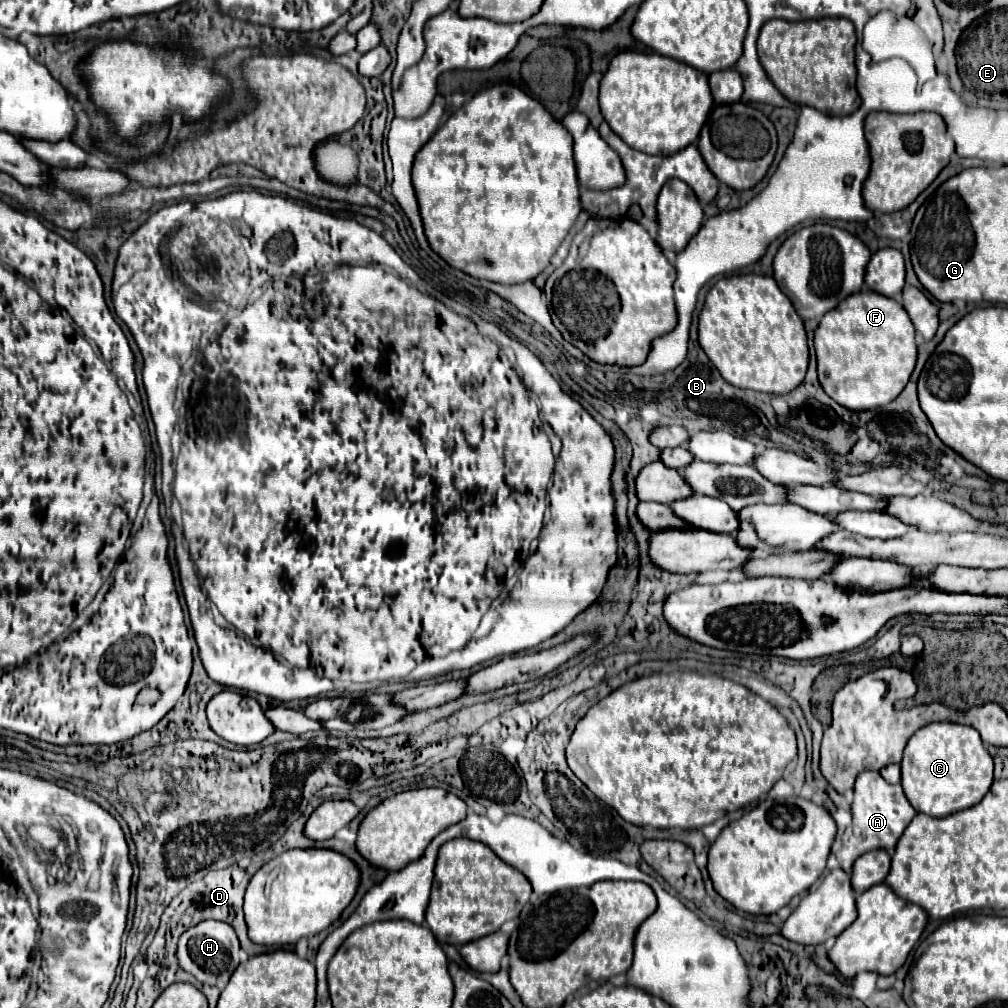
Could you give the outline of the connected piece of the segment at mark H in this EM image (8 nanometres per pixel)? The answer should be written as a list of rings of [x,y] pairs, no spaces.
[[[204,920],[192,928],[188,928],[178,942],[178,964],[182,970],[186,970],[188,974],[192,974],[198,982],[208,984],[208,986],[216,986],[216,988],[224,988],[224,984],[230,980],[232,972],[238,968],[240,964],[240,942],[234,934],[234,928],[226,922],[220,920]]]

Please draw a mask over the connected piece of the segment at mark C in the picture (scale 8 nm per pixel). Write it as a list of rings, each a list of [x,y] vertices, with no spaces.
[[[932,722],[920,728],[908,740],[908,746],[904,750],[904,760],[901,761],[900,767],[901,785],[908,802],[914,806],[916,812],[928,814],[932,818],[944,818],[944,816],[950,816],[954,812],[960,812],[978,804],[992,784],[992,770],[994,770],[992,758],[986,752],[980,740],[980,734],[972,726],[950,724],[950,722]]]

